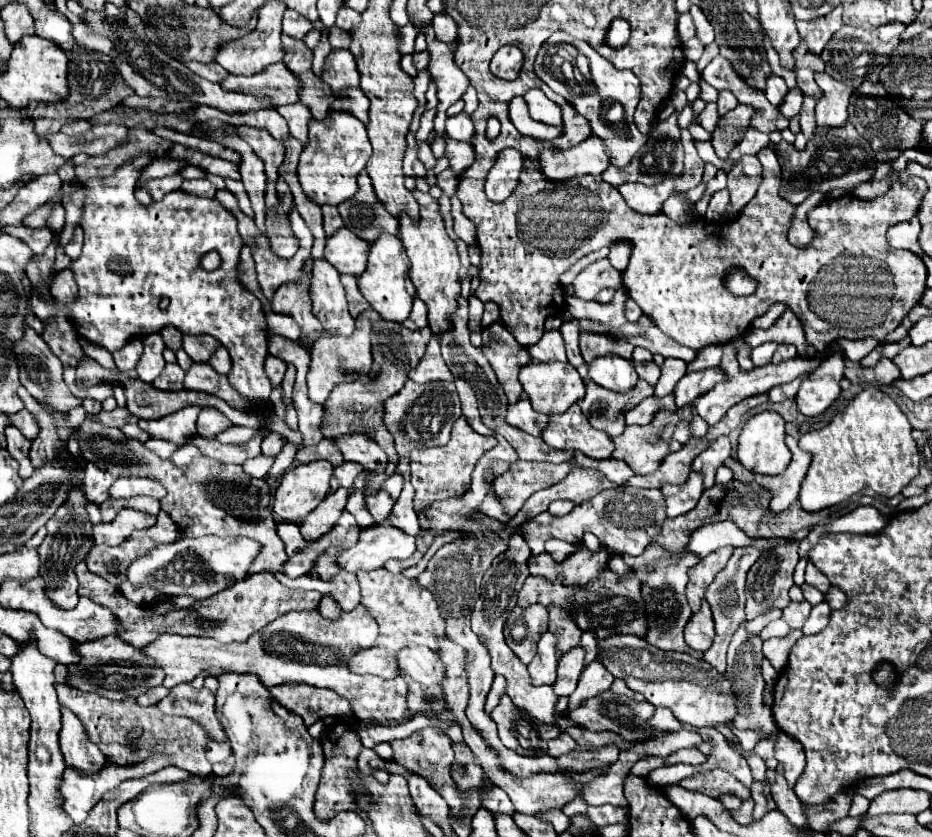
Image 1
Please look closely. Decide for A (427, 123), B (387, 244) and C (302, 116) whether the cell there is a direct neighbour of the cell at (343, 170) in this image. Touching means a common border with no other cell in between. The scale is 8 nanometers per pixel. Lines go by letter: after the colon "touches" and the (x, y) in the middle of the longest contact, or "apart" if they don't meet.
A: apart
B: apart
C: touches (307, 132)

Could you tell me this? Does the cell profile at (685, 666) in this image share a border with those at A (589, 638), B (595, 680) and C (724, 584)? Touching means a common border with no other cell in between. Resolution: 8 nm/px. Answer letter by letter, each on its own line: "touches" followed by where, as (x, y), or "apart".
A: touches (598, 648)
B: touches (606, 667)
C: touches (712, 666)

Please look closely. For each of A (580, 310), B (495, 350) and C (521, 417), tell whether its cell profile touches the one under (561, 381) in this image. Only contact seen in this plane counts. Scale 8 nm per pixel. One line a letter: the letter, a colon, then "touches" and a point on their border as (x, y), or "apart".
A: apart
B: touches (519, 378)
C: touches (533, 408)

